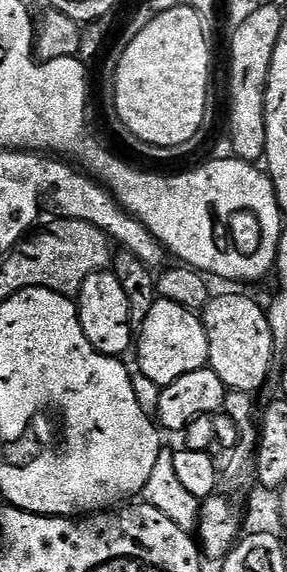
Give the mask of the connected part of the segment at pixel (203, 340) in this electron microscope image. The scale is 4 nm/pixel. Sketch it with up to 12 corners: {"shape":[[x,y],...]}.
{"shape":[[155,300],[138,372],[161,387],[208,364],[202,316]]}

